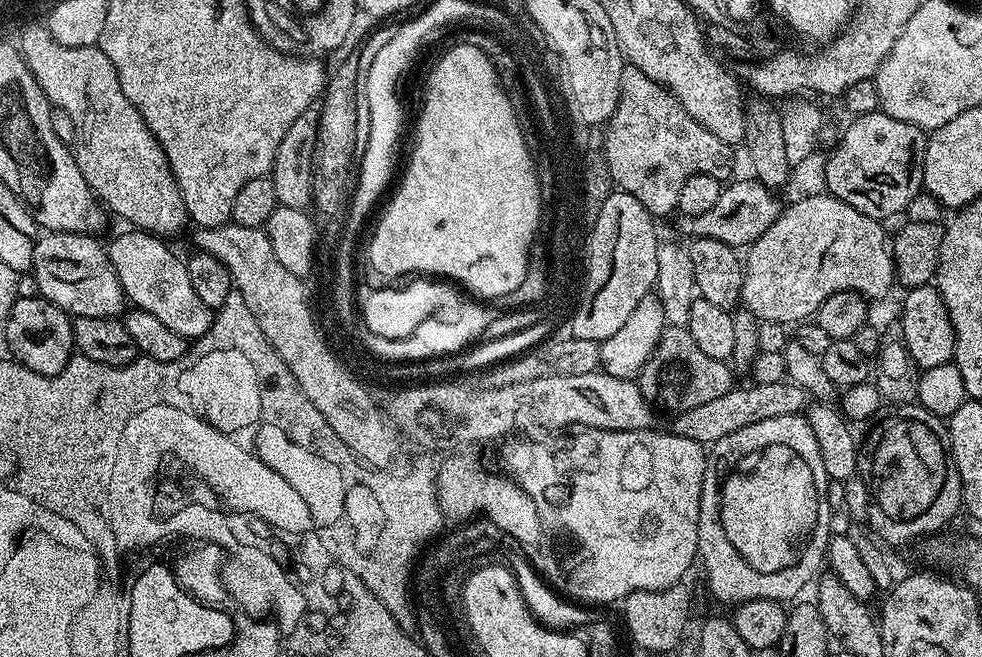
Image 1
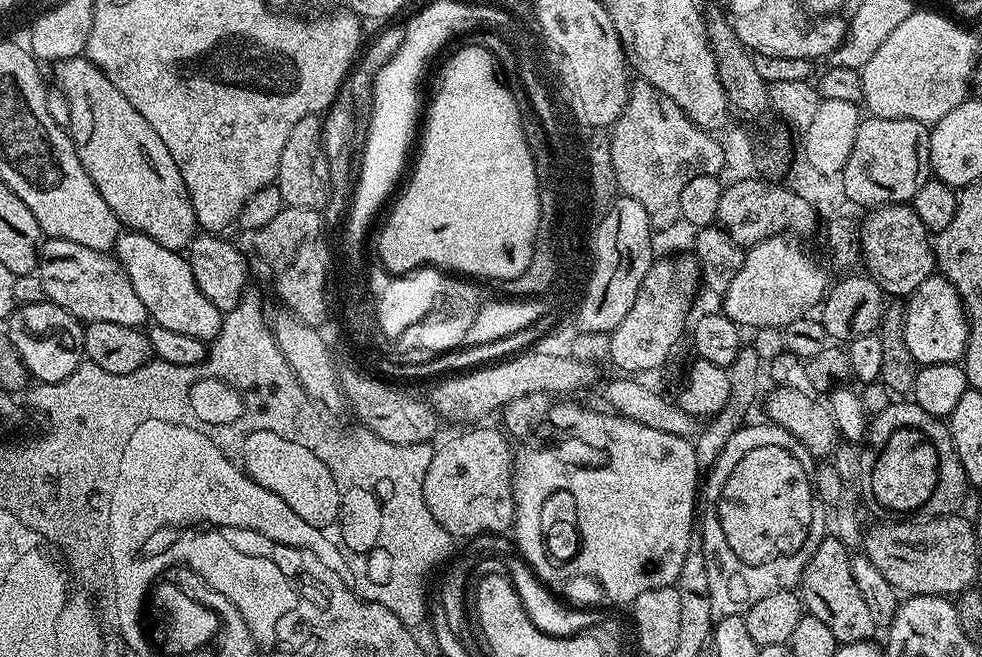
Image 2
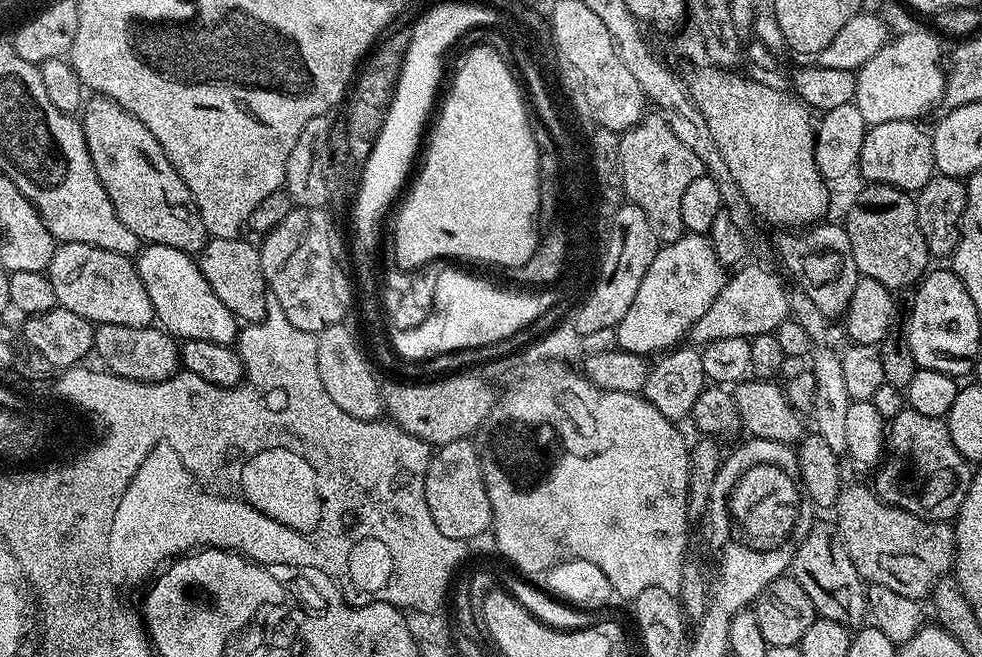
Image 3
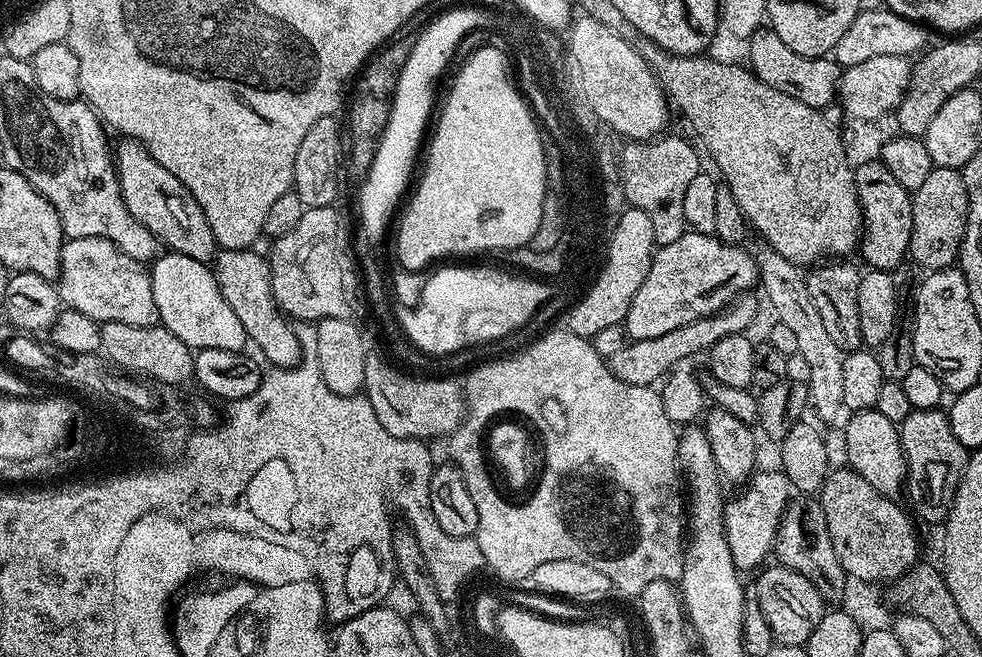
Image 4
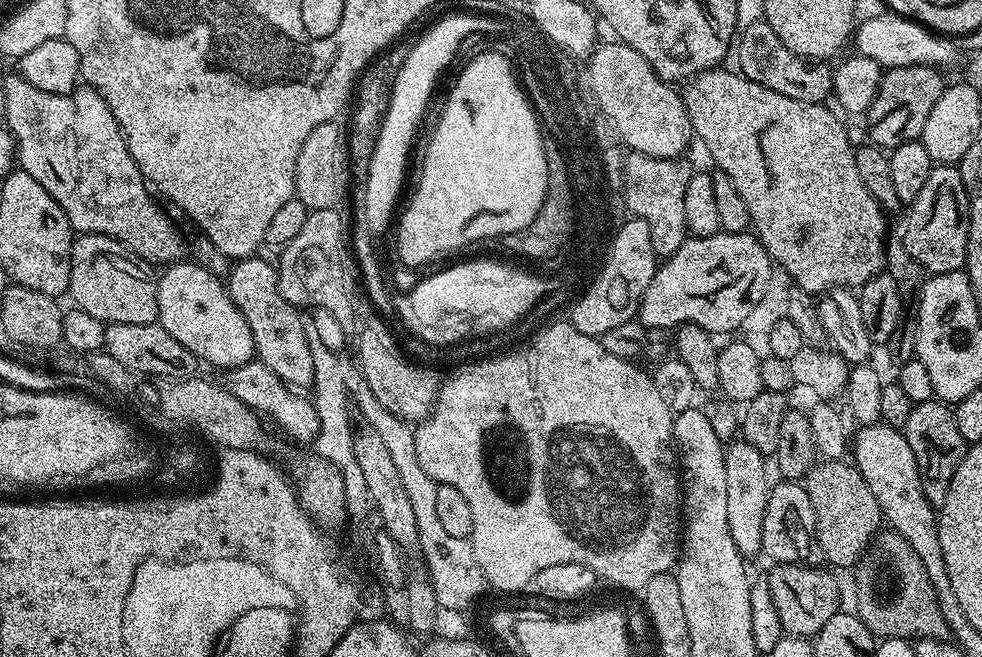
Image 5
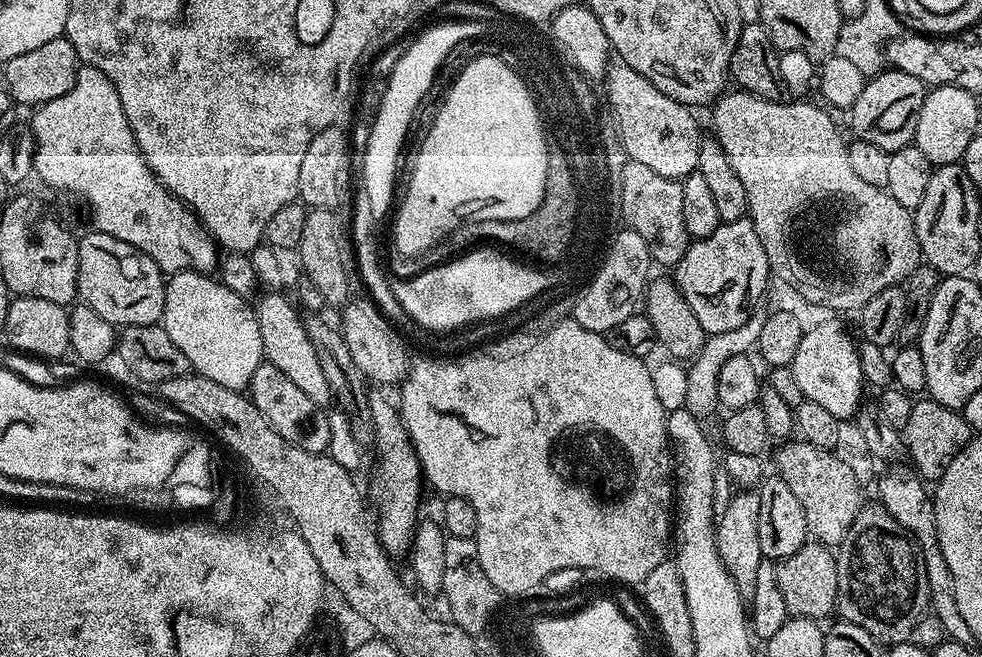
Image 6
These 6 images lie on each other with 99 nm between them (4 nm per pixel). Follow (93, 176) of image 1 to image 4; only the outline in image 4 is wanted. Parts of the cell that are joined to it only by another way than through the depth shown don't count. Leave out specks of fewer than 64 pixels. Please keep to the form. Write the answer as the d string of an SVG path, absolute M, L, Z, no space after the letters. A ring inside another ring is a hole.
M124 138L119 142L121 144L117 143L114 148L114 159L126 210L130 210L130 214L138 218L138 222L142 222L142 226L146 226L146 230L150 230L167 251L194 258L203 264L215 261L218 245L214 230L210 230L210 222L206 222L206 214L202 214L202 206L198 206L190 190L186 190L186 186L182 186L166 166L154 162L138 141Z

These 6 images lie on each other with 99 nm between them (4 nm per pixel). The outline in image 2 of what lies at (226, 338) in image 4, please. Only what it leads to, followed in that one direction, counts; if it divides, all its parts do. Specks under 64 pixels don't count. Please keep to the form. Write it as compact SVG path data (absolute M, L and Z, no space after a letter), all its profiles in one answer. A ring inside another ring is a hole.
M124 230L118 238L114 255L126 270L138 298L142 298L142 306L146 306L149 317L159 327L174 330L174 334L190 334L190 338L205 342L215 340L220 332L222 313L206 294L202 294L202 290L198 290L198 282L194 282L194 274L180 252L154 242L154 238L141 232Z

